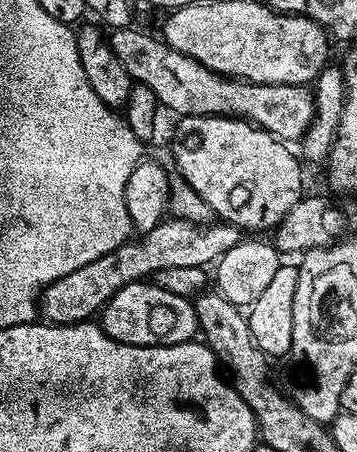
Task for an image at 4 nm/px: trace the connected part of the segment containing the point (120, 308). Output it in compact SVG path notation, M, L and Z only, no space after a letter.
M152 282L124 285L99 312L99 326L107 336L131 346L187 344L198 335L197 315L193 300L171 294Z

